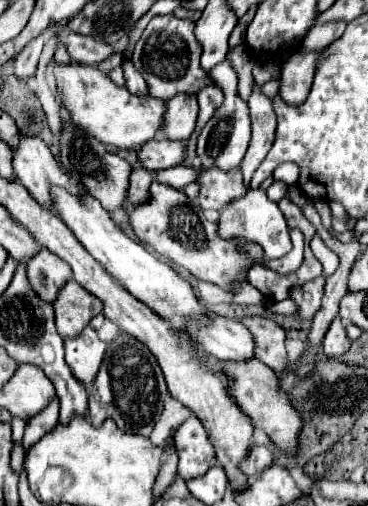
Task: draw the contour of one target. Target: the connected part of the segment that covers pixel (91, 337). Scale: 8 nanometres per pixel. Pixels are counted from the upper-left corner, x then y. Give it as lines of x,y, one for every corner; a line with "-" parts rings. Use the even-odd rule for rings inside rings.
87,327
79,337
65,339
65,361
77,381
89,387
99,371
107,343
103,343
97,333

